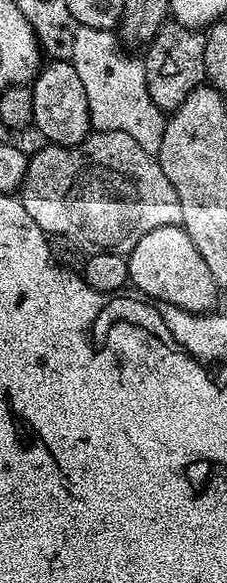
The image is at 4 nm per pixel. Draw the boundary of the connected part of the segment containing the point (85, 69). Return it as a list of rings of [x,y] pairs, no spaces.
[[[78,25],[70,61],[73,68],[77,68],[77,76],[85,88],[92,127],[96,131],[125,132],[125,136],[133,136],[145,152],[158,155],[161,136],[167,127],[165,114],[153,104],[153,96],[149,96],[142,57],[134,58],[123,49],[124,43],[115,30]]]

